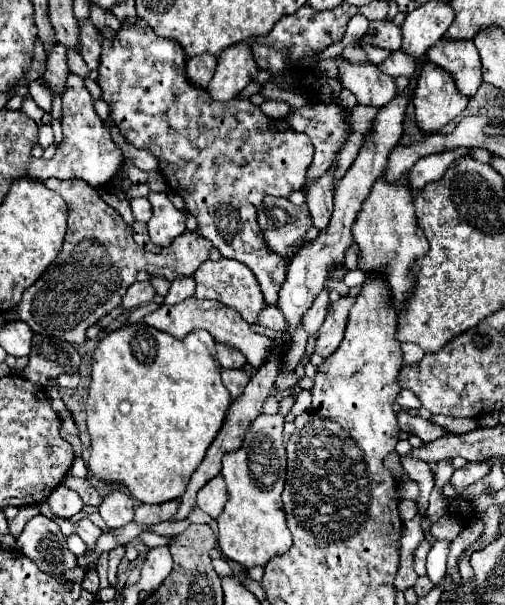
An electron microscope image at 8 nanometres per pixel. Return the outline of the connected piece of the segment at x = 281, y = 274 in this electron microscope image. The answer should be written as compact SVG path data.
M138 19L136 25L122 25L114 41L108 43L108 39L102 37L98 85L104 101L110 105L110 117L134 147L148 149L156 155L160 161L160 173L166 177L172 193L180 195L188 211L196 217L198 235L206 237L222 253L222 257L244 263L258 277L266 305L278 307L278 289L286 279L288 261L274 255L274 251L266 245L256 223L256 209L266 195L288 197L304 185L306 169L314 157L312 141L284 123L270 129L270 117L266 117L260 107L252 105L248 99L230 99L226 103L212 101L204 89L190 85L186 79L186 55L182 47L150 31L152 29Z

